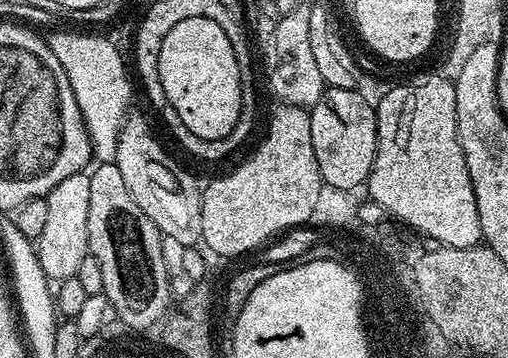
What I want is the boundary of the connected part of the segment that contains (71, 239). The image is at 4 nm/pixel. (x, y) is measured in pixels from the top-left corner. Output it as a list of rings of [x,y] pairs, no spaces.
[[[83,172],[67,176],[52,188],[45,200],[48,204],[48,216],[44,219],[44,232],[36,239],[36,249],[40,268],[44,268],[46,277],[51,280],[73,278],[80,268],[90,245],[88,244],[88,184],[89,173]]]

